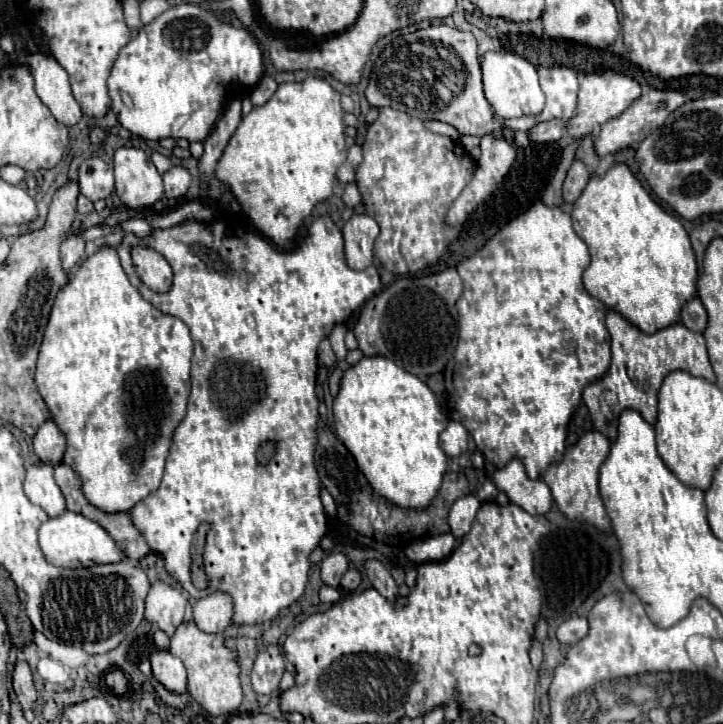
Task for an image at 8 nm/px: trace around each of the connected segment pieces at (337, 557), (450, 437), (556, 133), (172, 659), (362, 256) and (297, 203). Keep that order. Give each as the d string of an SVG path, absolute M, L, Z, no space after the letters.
M329 553L321 561L321 581L329 587L339 587L339 581L345 571L347 571L347 557L343 553Z
M449 421L447 429L441 433L441 447L449 457L455 457L455 455L461 455L463 451L467 451L465 427L457 421Z
M563 119L537 123L527 131L529 139L535 141L535 143L553 143L553 141L561 139L563 133L565 133L565 121Z
M157 649L151 653L151 667L153 667L153 677L163 683L169 691L173 693L183 693L187 689L187 671L175 655L169 651Z
M353 215L343 225L345 255L351 269L367 269L373 263L373 243L379 235L377 221L369 215Z
M309 75L299 83L281 83L265 105L253 107L251 113L243 117L215 169L215 177L229 185L251 225L281 249L293 247L293 239L301 223L311 215L313 207L333 195L335 171L347 157L347 135L343 121L345 111L341 109L339 99L341 95L329 85L325 77L319 75Z

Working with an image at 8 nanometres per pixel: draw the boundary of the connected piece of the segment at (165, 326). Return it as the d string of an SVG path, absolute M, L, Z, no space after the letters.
M101 247L91 257L87 257L81 263L81 267L77 269L77 273L73 275L73 279L59 291L55 305L51 309L51 315L49 315L49 323L47 323L47 329L43 335L41 349L39 349L35 383L51 411L53 421L67 437L67 451L65 451L63 461L67 465L75 467L75 471L81 475L85 497L89 499L89 503L93 503L101 511L105 511L105 513L129 511L135 507L135 503L139 503L141 499L145 499L149 493L153 493L159 487L161 477L163 477L165 459L167 459L169 445L171 445L171 435L177 429L177 425L181 423L181 419L185 417L185 407L187 407L187 397L189 397L189 387L191 387L191 383L189 383L191 355L193 355L193 341L191 341L191 333L189 333L187 325L173 315L157 311L151 303L147 303L139 295L139 291L129 283L129 277L125 275L125 271L121 267L115 247Z

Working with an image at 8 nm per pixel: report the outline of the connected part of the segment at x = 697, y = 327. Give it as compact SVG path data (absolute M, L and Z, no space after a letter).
M695 297L691 299L683 311L681 311L681 323L685 327L689 327L691 331L697 331L697 333L703 333L705 327L707 327L707 311L703 307L703 303Z

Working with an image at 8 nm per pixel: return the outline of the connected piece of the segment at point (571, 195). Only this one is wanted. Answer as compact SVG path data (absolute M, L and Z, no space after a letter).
M575 159L573 165L571 165L571 169L567 171L567 179L563 183L563 197L565 197L567 203L575 203L579 199L581 191L589 183L589 177L591 175L589 175L587 167L583 165L583 161Z

